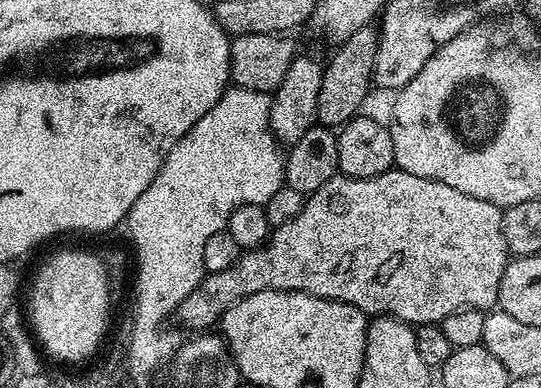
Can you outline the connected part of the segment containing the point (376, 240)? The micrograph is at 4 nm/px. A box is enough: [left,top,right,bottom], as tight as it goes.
[175,169,510,333]

